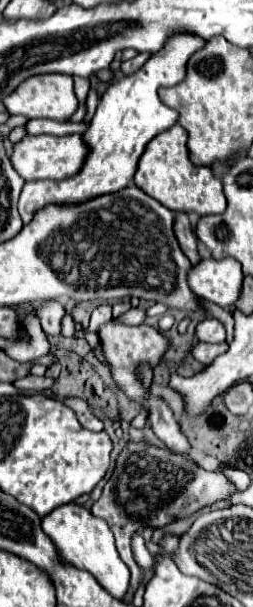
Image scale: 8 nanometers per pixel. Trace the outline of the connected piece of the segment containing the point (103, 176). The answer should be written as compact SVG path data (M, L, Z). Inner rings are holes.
M183 33L171 35L167 37L163 49L159 49L159 53L151 53L151 57L145 61L145 65L139 71L109 85L99 99L89 129L83 133L85 143L91 147L91 153L87 155L83 169L75 177L63 179L59 183L57 181L25 183L19 197L19 213L23 217L23 223L29 223L33 213L45 207L47 203L83 203L97 195L115 193L127 187L133 181L137 161L143 155L147 143L159 133L171 129L179 119L179 113L175 109L159 101L157 95L159 87L171 87L183 81L187 73L187 61L195 51L203 47L205 47L205 39L199 39L197 35L183 35Z

